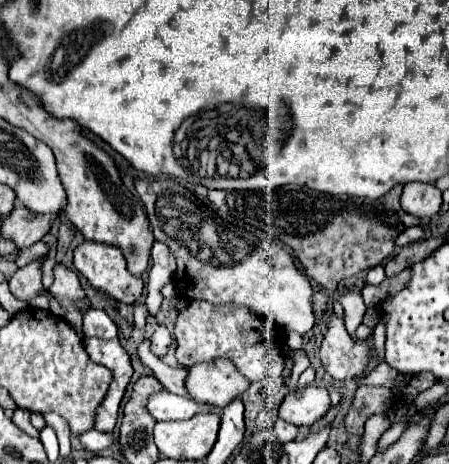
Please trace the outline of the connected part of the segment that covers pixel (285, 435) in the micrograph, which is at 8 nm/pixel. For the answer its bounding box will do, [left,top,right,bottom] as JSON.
[273,418,297,442]

